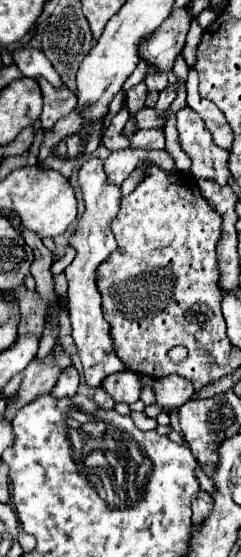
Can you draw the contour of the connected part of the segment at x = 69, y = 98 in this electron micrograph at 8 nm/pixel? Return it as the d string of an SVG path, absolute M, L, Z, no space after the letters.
M38 79L38 85L44 95L44 109L40 121L42 121L42 129L48 131L56 125L56 121L60 121L70 111L74 111L78 101L76 101L76 93L70 91L68 87L64 87L64 91L56 91L50 83L44 83L44 79Z

